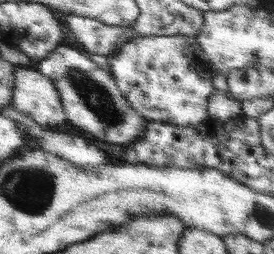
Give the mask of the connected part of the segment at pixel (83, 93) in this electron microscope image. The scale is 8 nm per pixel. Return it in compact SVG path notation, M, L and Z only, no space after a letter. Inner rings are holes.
M66 41L52 50L46 58L40 60L36 69L54 83L61 97L67 123L74 123L76 127L88 131L98 139L116 145L122 143L129 145L140 137L142 130L146 129L148 121L144 121L137 112L134 112L112 80L112 75L90 60L80 49L71 46L70 42Z

